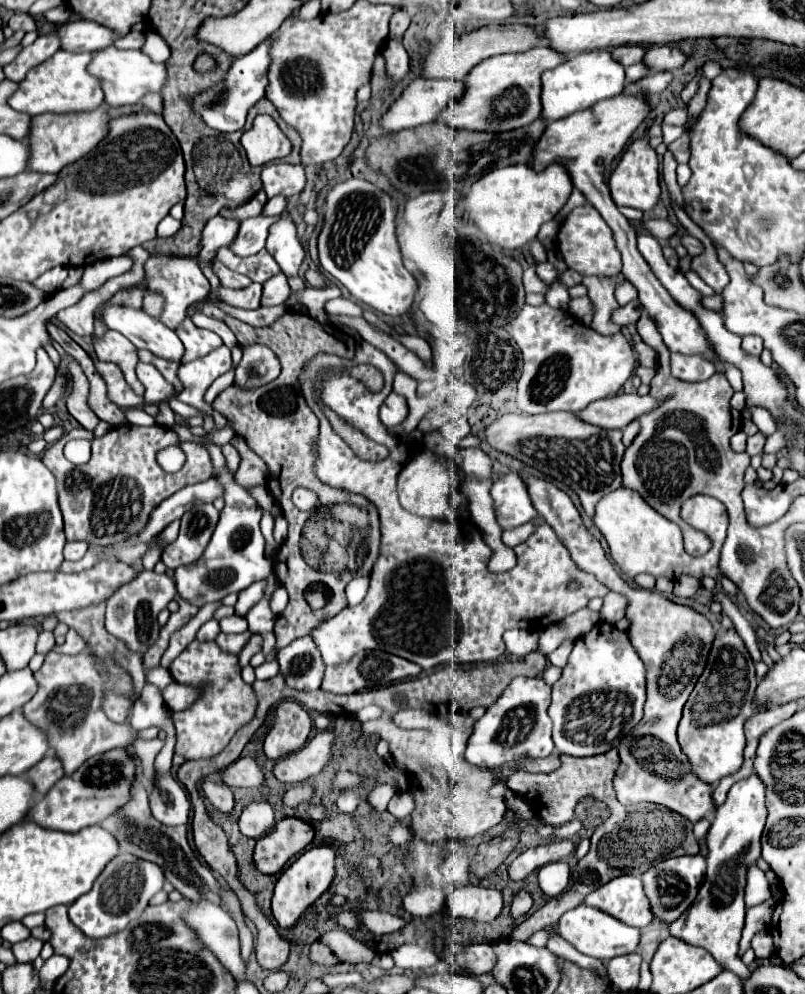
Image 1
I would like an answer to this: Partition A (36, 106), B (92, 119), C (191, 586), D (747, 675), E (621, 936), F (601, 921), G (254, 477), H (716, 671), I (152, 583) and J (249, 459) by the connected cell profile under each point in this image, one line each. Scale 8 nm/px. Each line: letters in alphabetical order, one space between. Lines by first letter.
A
B
C
D H
E F
G J
I

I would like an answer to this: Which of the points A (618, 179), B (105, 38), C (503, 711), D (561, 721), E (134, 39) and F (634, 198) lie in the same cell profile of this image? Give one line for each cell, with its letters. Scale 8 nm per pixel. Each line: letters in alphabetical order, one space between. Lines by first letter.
A F
B
C
D
E

